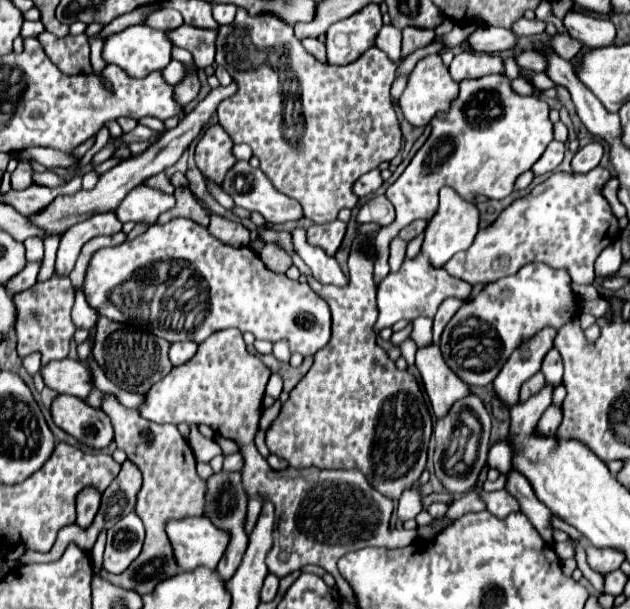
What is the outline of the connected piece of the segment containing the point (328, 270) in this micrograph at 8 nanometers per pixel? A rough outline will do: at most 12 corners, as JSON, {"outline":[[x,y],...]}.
{"outline":[[303,228],[293,244],[317,282],[347,286],[335,258],[305,242]]}

